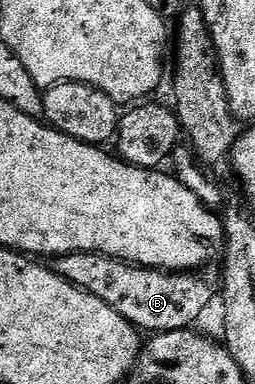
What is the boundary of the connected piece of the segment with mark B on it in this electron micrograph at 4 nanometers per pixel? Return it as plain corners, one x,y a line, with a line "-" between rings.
73,252
59,256
53,261
53,271
64,277
69,284
75,284
80,290
108,302
116,314
120,314
135,328
146,334
160,332
184,332
205,314
219,295
220,284
217,279
193,272
164,272
161,268
142,268
139,264
130,264
127,260
117,260
115,256
102,256
98,252

